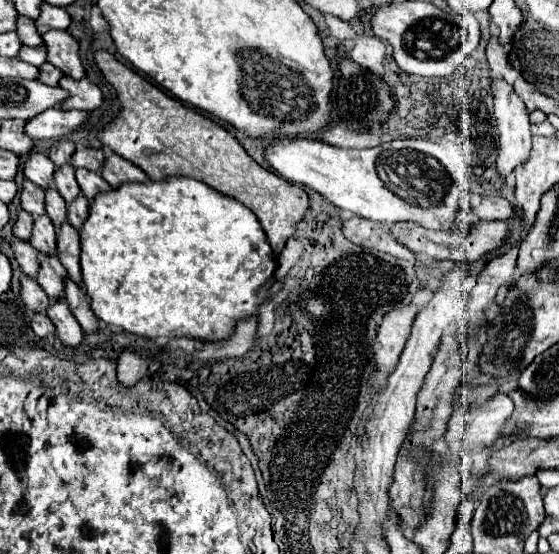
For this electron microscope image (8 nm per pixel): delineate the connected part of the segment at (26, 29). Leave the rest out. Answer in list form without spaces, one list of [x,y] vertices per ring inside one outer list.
[[[25,16],[17,18],[17,34],[25,46],[41,46],[43,44],[41,34],[37,34],[35,20],[31,20],[31,18],[25,18]]]

